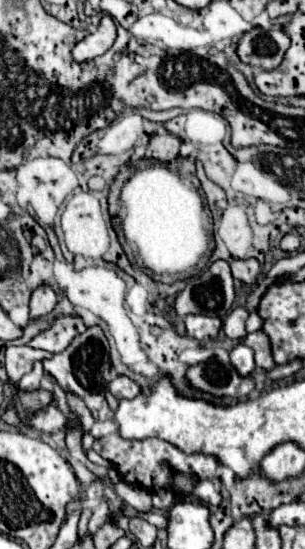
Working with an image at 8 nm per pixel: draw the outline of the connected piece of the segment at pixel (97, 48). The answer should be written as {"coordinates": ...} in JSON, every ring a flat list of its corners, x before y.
{"coordinates":[[104,16,100,20,100,26,74,46,74,50,72,50,74,60,86,62,86,60,92,60,96,56,102,56,108,48,112,48,114,40,116,40,116,24,110,16]]}

